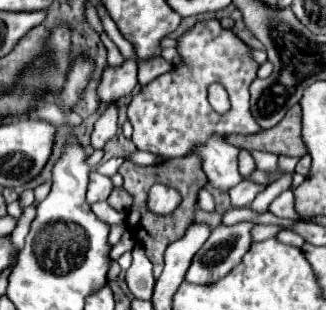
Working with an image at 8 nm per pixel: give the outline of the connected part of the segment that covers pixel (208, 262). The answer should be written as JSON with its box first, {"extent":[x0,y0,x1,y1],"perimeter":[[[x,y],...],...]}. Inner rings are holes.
{"extent":[186,222,254,284],"perimeter":[[[254,222],[216,226],[206,244],[192,258],[192,264],[186,272],[186,280],[194,284],[212,284],[224,278],[248,252],[252,244],[252,228]]]}

